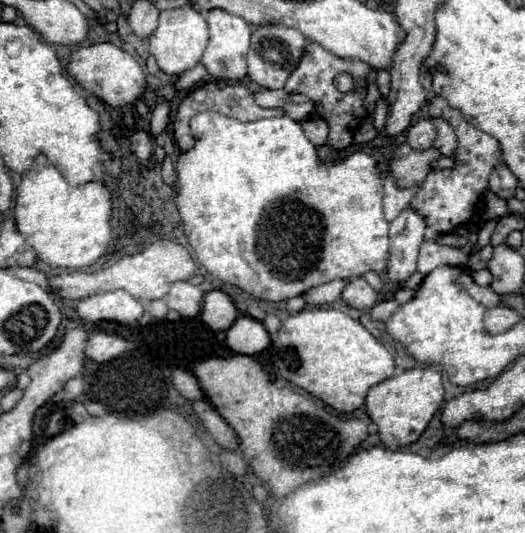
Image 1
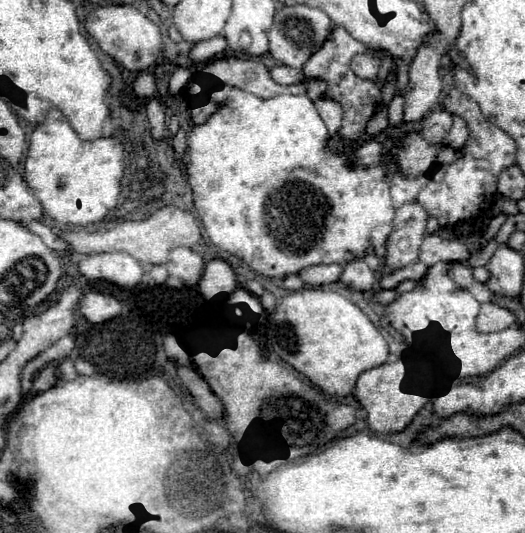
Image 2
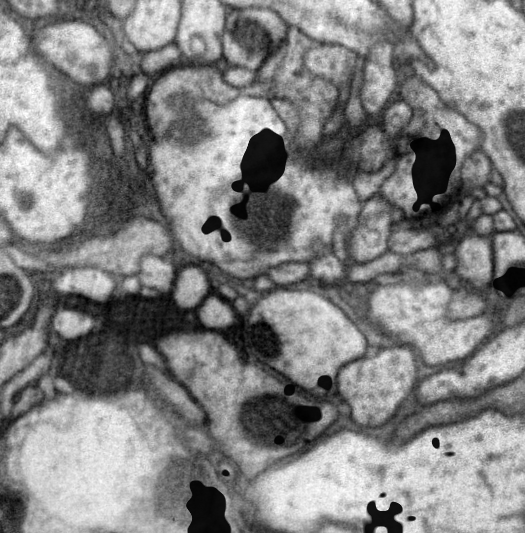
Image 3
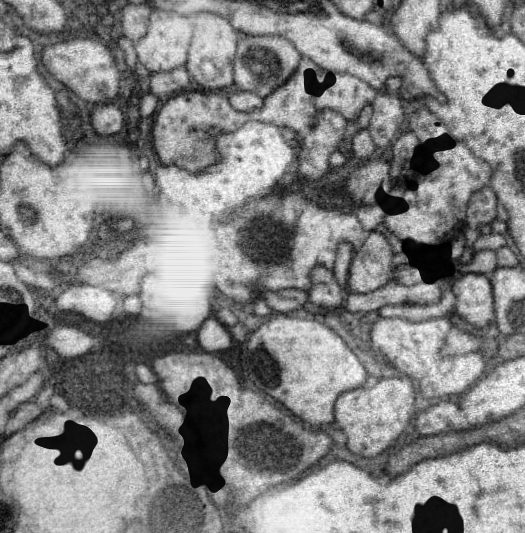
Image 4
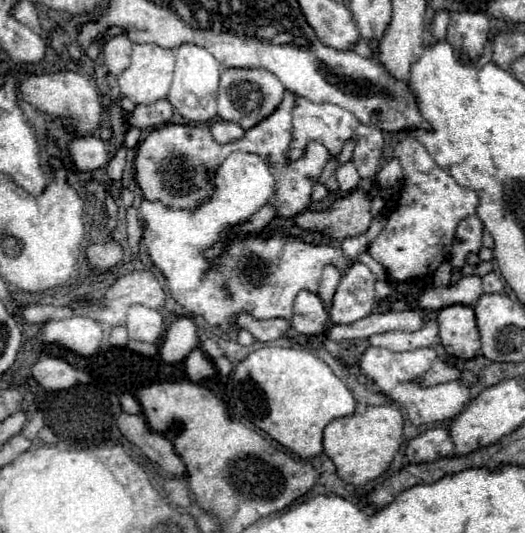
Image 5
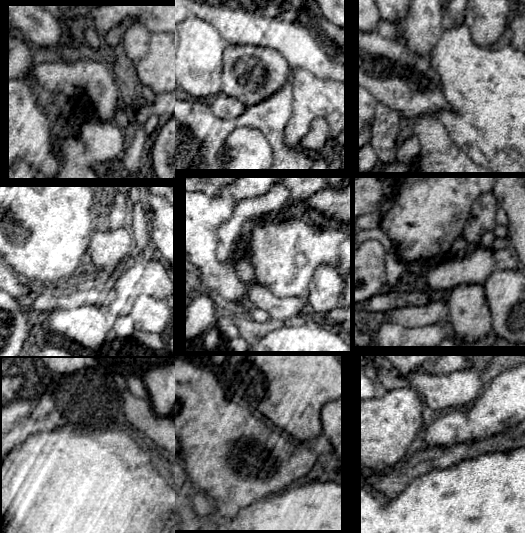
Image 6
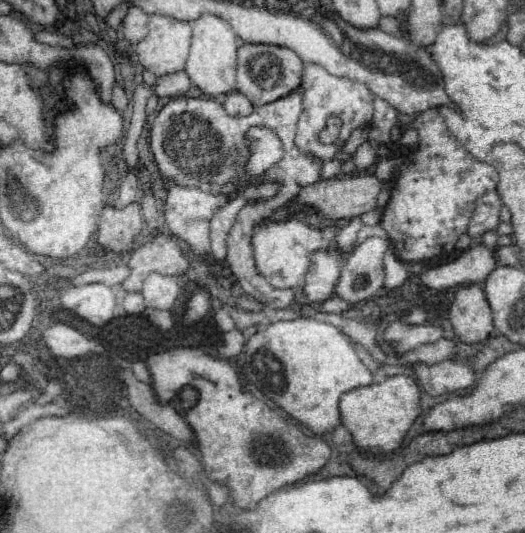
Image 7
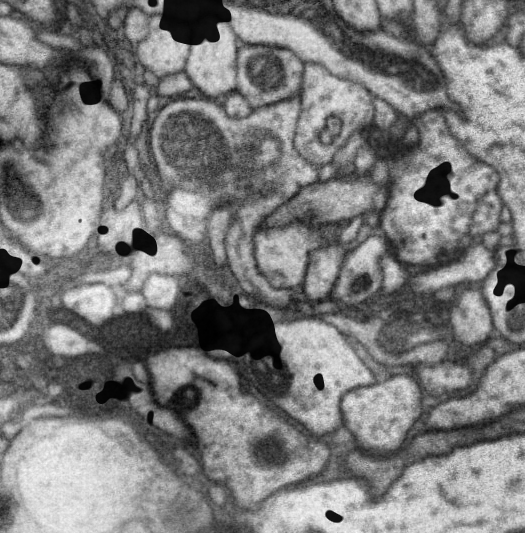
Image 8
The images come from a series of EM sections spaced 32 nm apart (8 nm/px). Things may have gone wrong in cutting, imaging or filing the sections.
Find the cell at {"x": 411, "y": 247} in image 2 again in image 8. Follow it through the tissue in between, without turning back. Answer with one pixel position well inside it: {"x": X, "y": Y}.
{"x": 360, "y": 278}

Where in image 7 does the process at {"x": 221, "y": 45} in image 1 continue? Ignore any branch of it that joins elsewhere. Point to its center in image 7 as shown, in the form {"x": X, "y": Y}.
{"x": 212, "y": 67}

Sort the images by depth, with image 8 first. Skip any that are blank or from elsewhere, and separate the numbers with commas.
8, 7, 6, 5, 4, 3, 2, 1

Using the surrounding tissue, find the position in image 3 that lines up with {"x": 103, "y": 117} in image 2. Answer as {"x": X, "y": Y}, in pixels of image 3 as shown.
{"x": 63, "y": 134}

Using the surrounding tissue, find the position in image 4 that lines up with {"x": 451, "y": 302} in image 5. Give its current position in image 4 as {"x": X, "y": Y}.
{"x": 466, "y": 275}

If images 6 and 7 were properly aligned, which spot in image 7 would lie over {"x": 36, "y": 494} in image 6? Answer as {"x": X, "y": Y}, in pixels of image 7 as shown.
{"x": 41, "y": 479}

